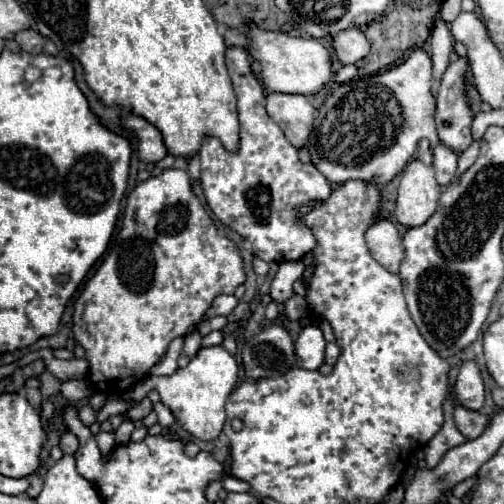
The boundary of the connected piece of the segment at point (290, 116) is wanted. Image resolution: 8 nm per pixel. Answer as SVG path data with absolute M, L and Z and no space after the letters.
M267 94L267 112L281 126L293 146L307 144L315 120L315 108L303 94Z

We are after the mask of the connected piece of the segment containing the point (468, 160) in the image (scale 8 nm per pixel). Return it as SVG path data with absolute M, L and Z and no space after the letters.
M473 140L471 142L471 146L465 150L465 152L461 152L459 154L459 168L457 168L457 172L461 174L461 172L465 172L475 160L477 160L477 156L479 156L479 150L481 150L481 140Z

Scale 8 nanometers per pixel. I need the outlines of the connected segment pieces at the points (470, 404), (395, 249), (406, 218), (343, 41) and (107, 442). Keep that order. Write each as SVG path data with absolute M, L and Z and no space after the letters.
M465 360L461 364L457 384L455 384L455 398L461 406L465 406L469 410L479 410L485 402L483 378L473 360Z
M389 220L375 222L365 234L371 256L391 274L399 274L399 264L405 258L405 248L399 230Z
M411 160L399 182L395 218L405 228L425 224L439 204L441 188L435 182L435 170L419 160Z
M349 28L345 32L333 34L333 50L341 64L355 64L369 54L369 44L361 30Z
M99 432L97 434L97 444L101 446L101 450L107 454L113 450L115 446L115 432Z

